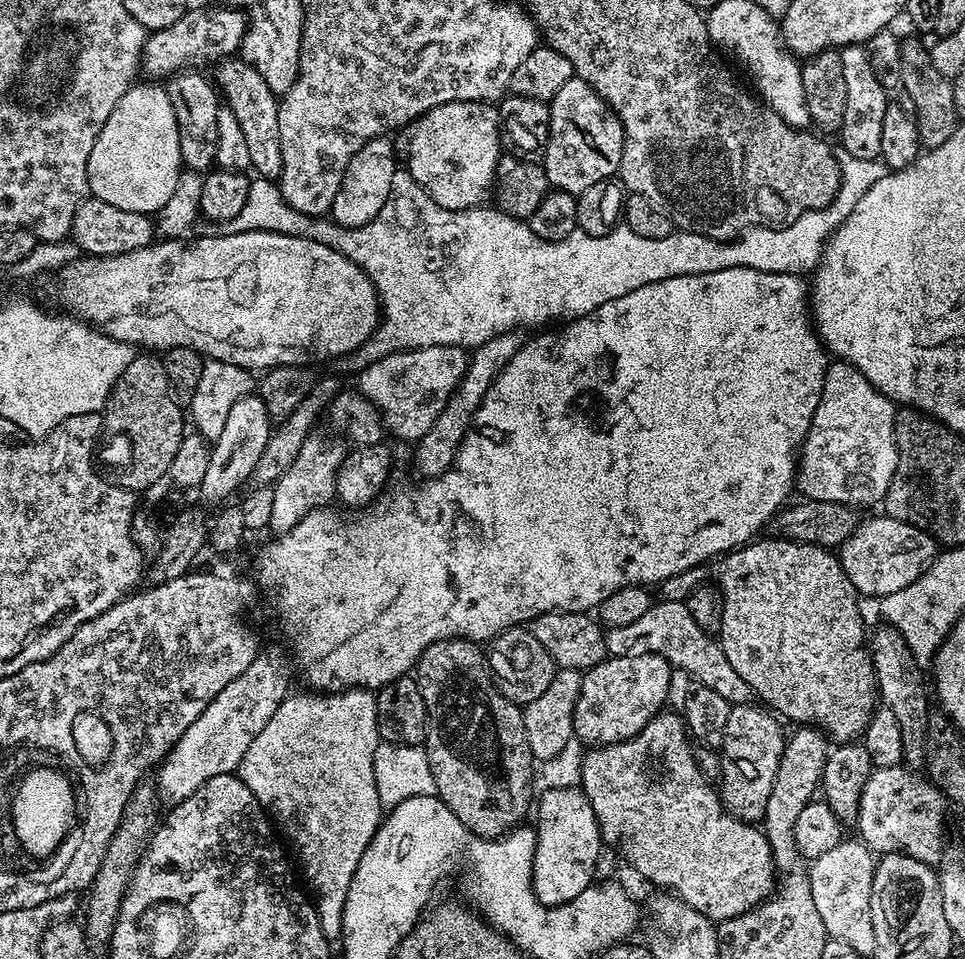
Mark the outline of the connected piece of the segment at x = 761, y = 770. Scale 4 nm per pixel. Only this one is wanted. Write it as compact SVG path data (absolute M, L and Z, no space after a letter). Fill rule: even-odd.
M756 702L732 705L730 718L724 727L724 745L718 748L722 762L718 791L723 807L733 816L739 820L760 822L766 814L766 804L770 802L770 790L774 790L778 762L786 743L786 731L784 732L783 726L779 724L781 721L775 711L754 703Z

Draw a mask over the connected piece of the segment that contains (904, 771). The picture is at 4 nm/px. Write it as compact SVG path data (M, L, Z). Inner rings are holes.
M899 764L875 767L863 786L856 819L861 841L878 854L902 851L927 864L937 865L944 850L947 797L927 777Z

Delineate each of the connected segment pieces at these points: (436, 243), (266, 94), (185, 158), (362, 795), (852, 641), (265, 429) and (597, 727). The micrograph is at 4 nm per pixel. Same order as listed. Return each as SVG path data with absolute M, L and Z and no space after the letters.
M840 150L836 152L836 160L840 164L840 189L831 204L826 205L822 210L802 214L793 224L749 227L739 238L733 238L727 242L712 240L708 236L683 230L673 231L672 235L666 238L658 238L657 240L654 238L642 238L638 234L634 234L634 230L630 230L626 226L618 226L613 232L605 236L591 236L577 230L561 240L543 240L538 238L538 234L534 234L534 230L525 221L516 220L513 216L507 216L506 213L500 211L495 206L489 206L489 208L473 206L462 212L448 212L442 206L434 203L424 193L424 189L419 188L411 178L397 179L396 183L392 186L392 194L388 197L386 206L382 206L379 214L370 223L364 225L364 227L353 228L343 233L344 240L348 245L343 245L342 251L345 256L353 260L368 275L370 282L376 287L376 295L380 298L382 319L376 325L376 331L373 332L371 338L362 347L357 348L355 352L343 357L339 361L340 368L344 372L356 374L359 373L360 369L369 368L371 364L378 362L383 356L388 356L391 352L410 348L458 346L465 350L474 350L478 346L490 342L490 338L494 338L498 334L519 329L521 327L519 324L525 324L526 327L532 328L535 324L548 324L551 320L560 320L556 322L571 322L580 316L590 314L593 310L602 307L603 304L610 302L614 298L622 298L622 294L630 294L634 290L638 290L638 286L646 286L650 282L662 282L666 278L674 278L675 276L689 276L690 274L702 274L703 272L713 272L714 270L726 270L727 268L753 268L763 272L811 273L816 265L820 263L820 255L824 253L824 245L827 244L828 237L848 217L850 210L854 210L854 206L858 206L858 198L862 198L862 194L866 194L866 190L870 190L870 186L874 186L874 182L878 182L878 178L882 178L886 174L885 165L879 159L854 158L849 152Z
M224 58L216 66L215 87L223 103L234 114L234 118L238 118L238 126L242 126L242 135L246 138L246 150L250 150L252 168L261 177L278 177L280 168L282 172L282 161L276 134L276 119L280 109L277 93L272 92L270 86L266 86L262 74L258 74L258 70L254 70L254 66L246 63L244 59Z
M185 70L167 77L166 87L170 106L174 106L174 118L178 122L180 162L185 169L203 173L216 164L218 146L218 110L222 107L213 81L199 76L199 71Z
M346 688L342 692L327 694L307 691L301 696L289 694L276 704L274 718L270 718L270 722L262 726L262 734L250 742L250 750L246 750L242 758L238 775L246 786L250 786L254 798L258 798L282 836L284 831L283 839L288 839L296 847L296 856L300 859L299 871L302 876L304 871L310 892L312 887L318 926L322 926L322 934L328 941L336 942L344 931L342 914L350 882L382 819L378 786L374 782L374 754L382 741L378 730L376 697L369 689Z
M753 539L739 550L727 553L719 561L721 564L718 585L725 600L725 613L722 614L722 624L718 633L720 648L725 652L726 658L730 660L731 666L734 666L738 674L749 684L751 691L756 696L760 695L759 699L765 705L775 709L781 717L789 716L790 719L797 720L795 723L800 726L815 726L836 742L859 741L868 729L872 715L875 714L878 707L878 687L876 668L872 664L870 648L866 643L866 632L864 636L864 620L860 617L859 602L861 603L861 601L858 599L856 588L850 582L850 578L841 566L839 559L829 549L819 548L817 544L799 544L793 540L760 539Z
M249 394L238 398L226 414L222 434L211 445L208 457L210 466L206 466L206 478L202 478L198 495L208 504L219 505L224 499L256 471L256 463L264 453L264 447L270 435L270 417L259 395Z
M657 653L618 657L609 655L601 664L583 673L578 702L574 706L575 739L585 740L588 746L617 744L637 736L665 707L672 688L674 668Z

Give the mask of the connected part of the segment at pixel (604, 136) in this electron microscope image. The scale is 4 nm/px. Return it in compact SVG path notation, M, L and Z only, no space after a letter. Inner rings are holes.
M574 78L558 90L550 107L548 147L542 153L549 185L562 192L579 194L594 186L594 182L613 179L622 162L624 127L608 103L585 80Z

